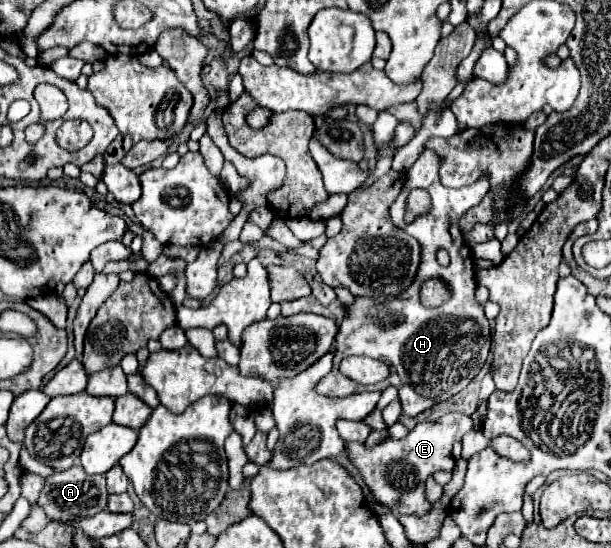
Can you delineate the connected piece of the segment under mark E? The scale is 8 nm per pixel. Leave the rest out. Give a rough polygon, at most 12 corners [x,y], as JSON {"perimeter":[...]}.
{"perimeter":[[450,412],[418,422],[406,438],[366,448],[350,462],[380,504],[430,510],[424,482],[454,470],[452,444],[474,428]]}

